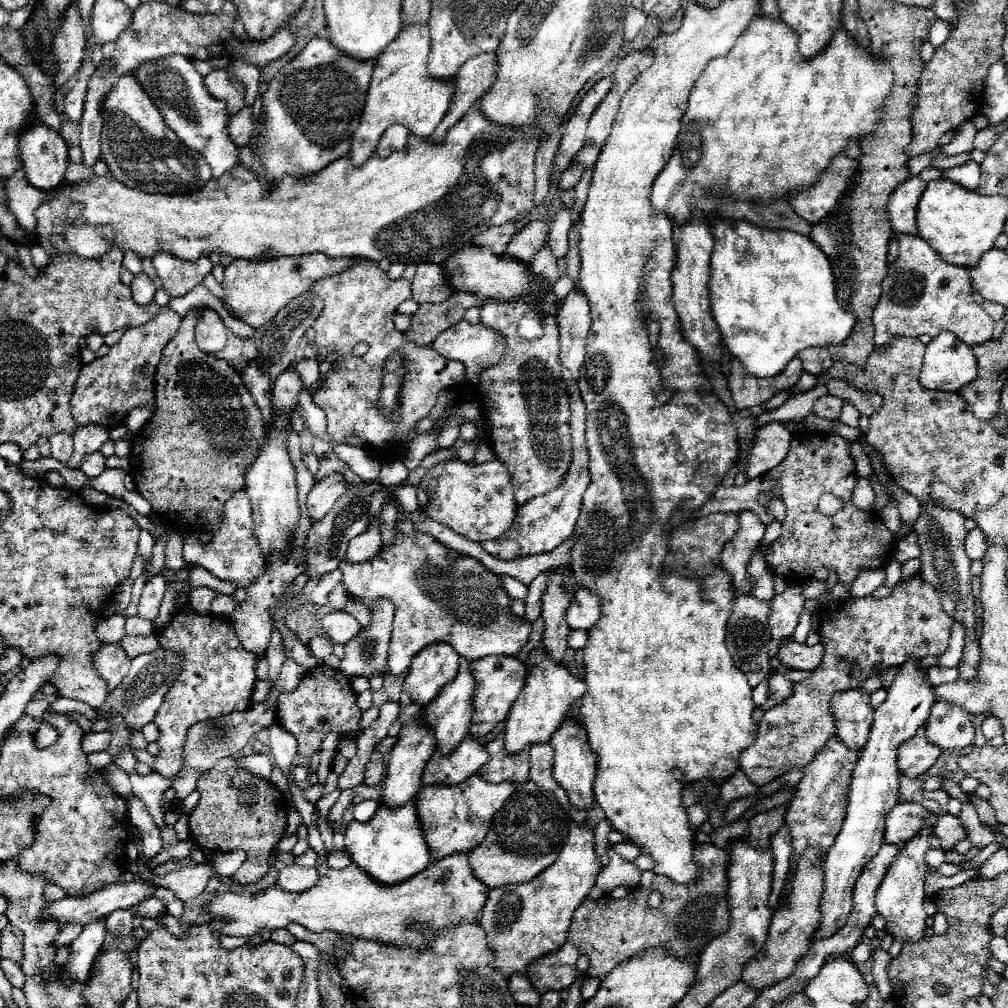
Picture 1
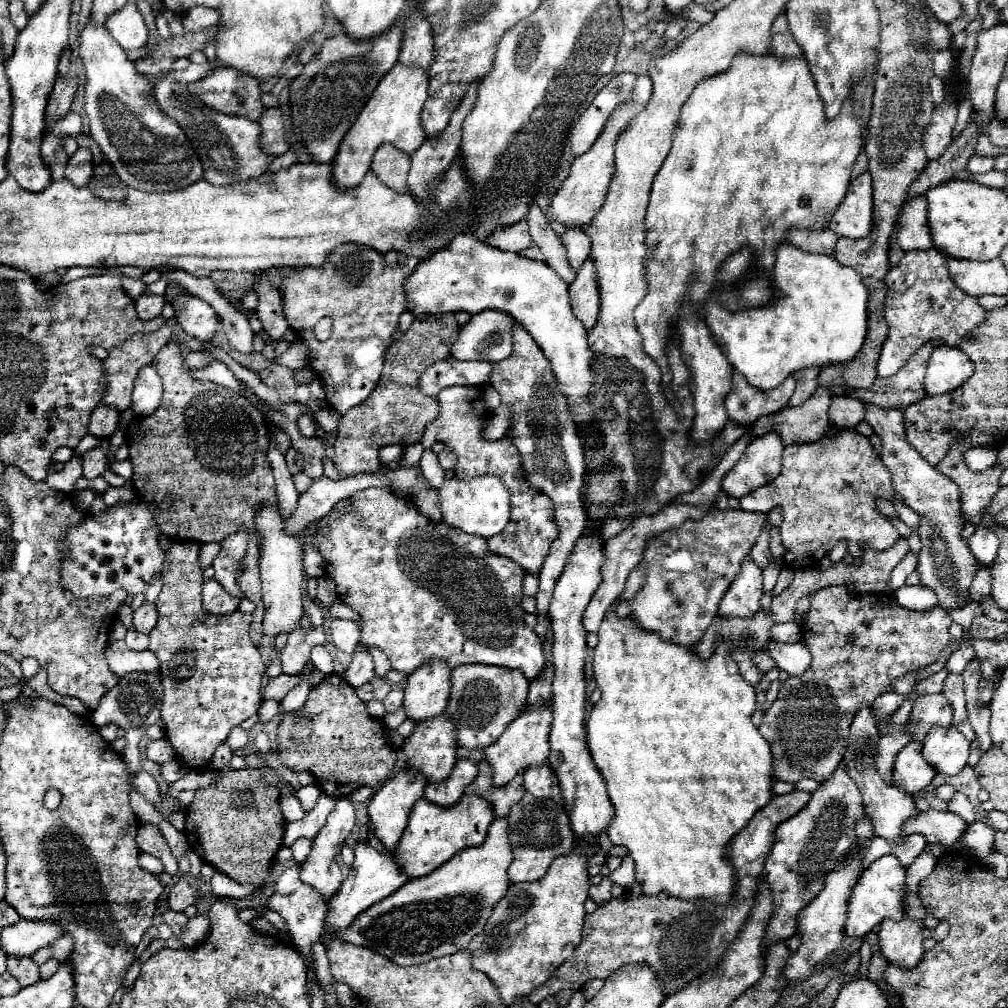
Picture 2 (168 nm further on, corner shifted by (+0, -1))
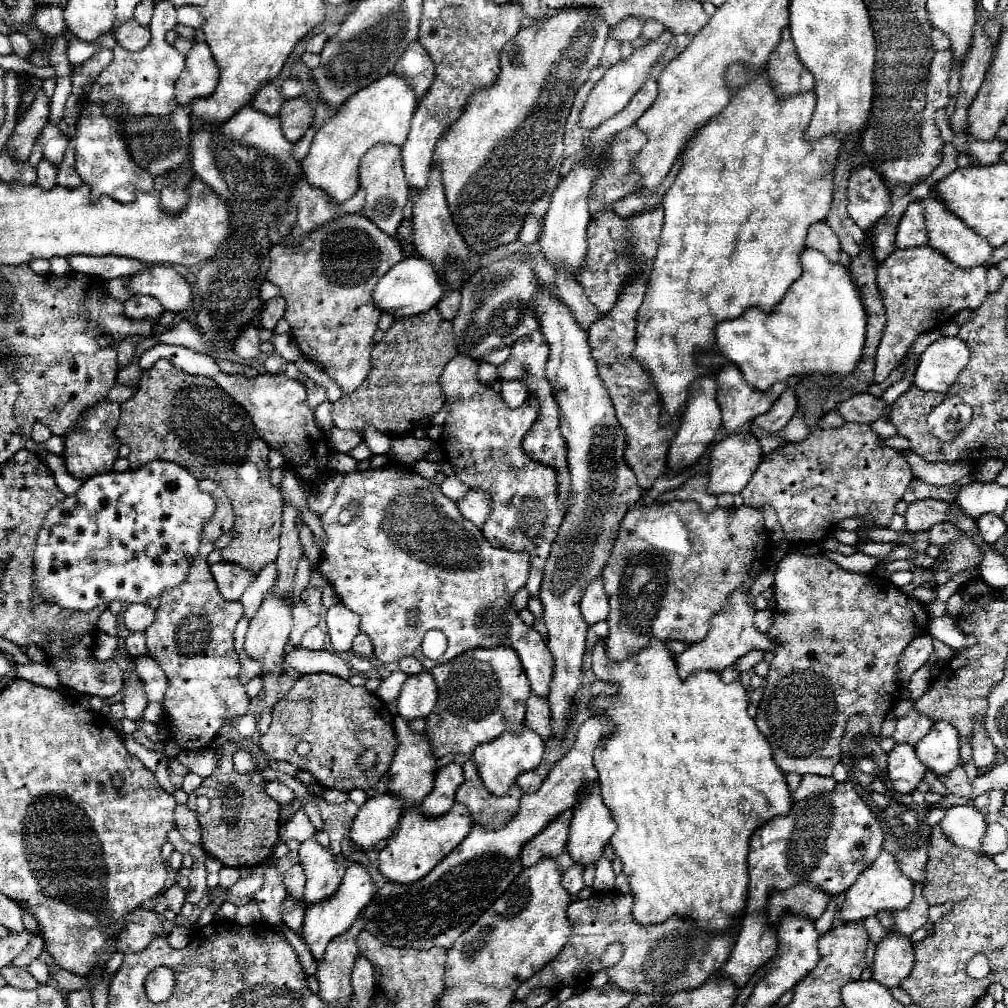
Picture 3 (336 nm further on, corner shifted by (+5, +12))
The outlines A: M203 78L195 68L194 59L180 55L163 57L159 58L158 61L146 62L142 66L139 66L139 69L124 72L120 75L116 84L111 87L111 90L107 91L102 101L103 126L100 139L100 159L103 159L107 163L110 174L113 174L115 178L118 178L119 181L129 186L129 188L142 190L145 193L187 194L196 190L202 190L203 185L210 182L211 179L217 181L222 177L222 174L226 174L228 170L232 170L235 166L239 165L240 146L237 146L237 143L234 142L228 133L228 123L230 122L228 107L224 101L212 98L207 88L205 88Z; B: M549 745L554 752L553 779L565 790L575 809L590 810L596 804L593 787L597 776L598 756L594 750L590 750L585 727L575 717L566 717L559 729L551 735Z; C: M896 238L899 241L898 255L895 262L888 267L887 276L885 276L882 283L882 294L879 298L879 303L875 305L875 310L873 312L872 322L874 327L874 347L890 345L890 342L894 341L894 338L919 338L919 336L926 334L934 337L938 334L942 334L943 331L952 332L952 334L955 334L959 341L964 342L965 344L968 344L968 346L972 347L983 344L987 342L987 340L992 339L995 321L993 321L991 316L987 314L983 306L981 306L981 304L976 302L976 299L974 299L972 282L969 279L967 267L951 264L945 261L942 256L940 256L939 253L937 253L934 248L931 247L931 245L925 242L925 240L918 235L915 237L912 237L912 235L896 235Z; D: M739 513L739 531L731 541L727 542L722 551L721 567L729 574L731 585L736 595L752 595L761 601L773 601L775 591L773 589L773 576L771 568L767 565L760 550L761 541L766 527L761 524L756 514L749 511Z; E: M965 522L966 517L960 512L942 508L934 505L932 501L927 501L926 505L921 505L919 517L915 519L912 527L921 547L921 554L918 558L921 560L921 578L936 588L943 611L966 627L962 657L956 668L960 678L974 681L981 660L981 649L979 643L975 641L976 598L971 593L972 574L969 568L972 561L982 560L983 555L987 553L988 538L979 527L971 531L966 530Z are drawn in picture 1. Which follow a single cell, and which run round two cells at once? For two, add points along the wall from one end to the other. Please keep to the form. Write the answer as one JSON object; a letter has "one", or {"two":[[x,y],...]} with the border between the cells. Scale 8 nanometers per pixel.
{"A":{"two":[[132,71],[176,136],[188,147],[196,150],[206,161],[212,178]]},"B":"one","C":"one","D":{"two":[[759,549],[751,555],[747,564],[747,573],[751,578],[752,594]]},"E":{"two":[[968,531],[963,542],[964,550],[972,560]]}}

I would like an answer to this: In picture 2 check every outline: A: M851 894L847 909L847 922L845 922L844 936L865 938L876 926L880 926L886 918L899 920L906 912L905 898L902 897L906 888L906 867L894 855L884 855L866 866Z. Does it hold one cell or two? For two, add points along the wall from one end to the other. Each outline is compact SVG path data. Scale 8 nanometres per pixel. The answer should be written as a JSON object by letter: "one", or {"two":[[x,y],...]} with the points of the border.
{"A":"one"}

